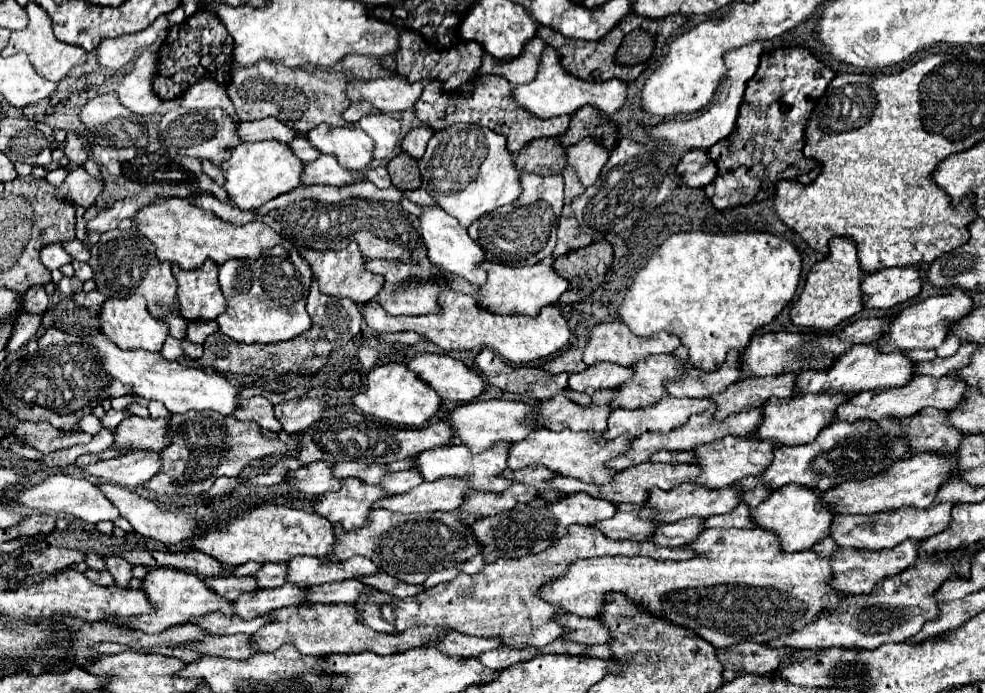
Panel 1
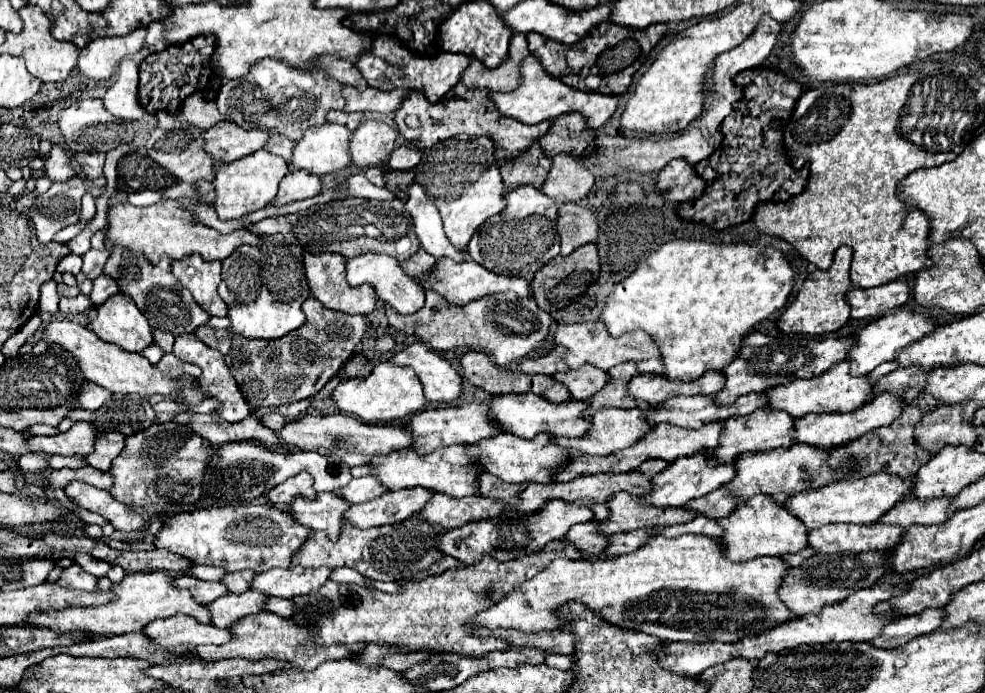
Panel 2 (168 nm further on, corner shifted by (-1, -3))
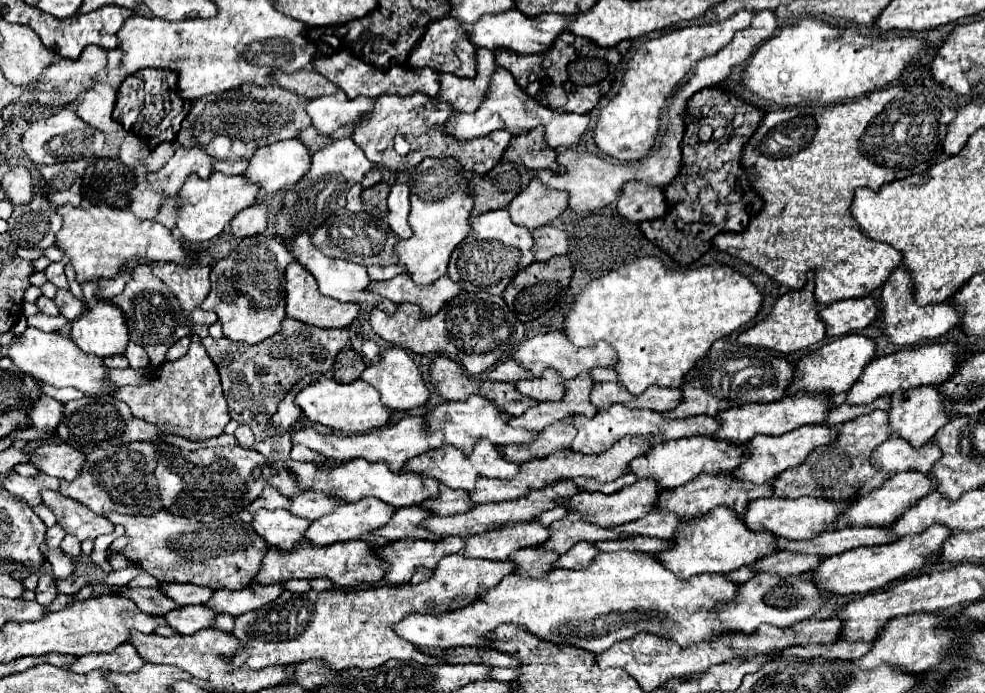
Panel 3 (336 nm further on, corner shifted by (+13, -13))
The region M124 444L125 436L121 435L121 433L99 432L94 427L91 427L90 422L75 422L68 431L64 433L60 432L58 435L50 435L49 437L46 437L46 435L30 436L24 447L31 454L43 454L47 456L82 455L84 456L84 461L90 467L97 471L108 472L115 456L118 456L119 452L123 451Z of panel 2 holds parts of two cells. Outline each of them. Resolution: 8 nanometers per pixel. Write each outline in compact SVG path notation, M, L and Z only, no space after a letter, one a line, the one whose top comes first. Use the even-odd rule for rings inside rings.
M75 422L68 431L58 435L30 436L24 447L31 454L85 456L94 451L95 434L99 431L90 422Z
M115 432L95 434L94 451L84 456L84 461L97 471L108 472L115 456L123 451L125 436Z

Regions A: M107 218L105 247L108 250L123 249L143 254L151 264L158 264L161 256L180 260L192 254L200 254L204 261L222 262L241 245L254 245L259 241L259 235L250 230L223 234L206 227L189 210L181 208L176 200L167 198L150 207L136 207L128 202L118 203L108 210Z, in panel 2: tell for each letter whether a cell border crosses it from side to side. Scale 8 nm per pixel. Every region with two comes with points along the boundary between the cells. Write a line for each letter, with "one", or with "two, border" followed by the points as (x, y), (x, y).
A: one

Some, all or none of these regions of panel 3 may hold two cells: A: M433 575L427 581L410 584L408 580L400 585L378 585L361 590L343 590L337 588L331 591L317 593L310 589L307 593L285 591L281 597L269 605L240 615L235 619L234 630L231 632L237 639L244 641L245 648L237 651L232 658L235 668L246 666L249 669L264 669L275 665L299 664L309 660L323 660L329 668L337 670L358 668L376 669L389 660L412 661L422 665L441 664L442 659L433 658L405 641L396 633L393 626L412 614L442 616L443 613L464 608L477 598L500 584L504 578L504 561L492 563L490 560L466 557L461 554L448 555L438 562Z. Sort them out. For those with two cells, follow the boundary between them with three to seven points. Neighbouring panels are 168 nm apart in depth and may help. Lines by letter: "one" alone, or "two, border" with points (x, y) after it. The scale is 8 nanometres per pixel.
A: one

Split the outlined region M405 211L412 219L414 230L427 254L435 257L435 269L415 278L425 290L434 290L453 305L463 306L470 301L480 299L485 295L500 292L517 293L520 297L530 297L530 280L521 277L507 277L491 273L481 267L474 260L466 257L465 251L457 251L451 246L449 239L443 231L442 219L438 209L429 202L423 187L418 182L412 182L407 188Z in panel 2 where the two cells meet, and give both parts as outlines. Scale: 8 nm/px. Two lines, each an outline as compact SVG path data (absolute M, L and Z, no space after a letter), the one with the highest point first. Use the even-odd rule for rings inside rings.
M412 182L407 188L405 211L412 219L414 230L427 254L435 260L449 258L458 263L467 259L465 251L457 251L451 246L443 231L442 219L438 209L429 202L423 187Z
M446 257L437 259L435 269L417 276L415 281L420 283L425 290L434 290L435 293L442 295L444 299L458 306L467 305L470 301L480 299L480 297L485 295L500 292L513 292L517 293L520 297L531 296L530 280L491 273L478 265L474 260L468 258L460 263Z

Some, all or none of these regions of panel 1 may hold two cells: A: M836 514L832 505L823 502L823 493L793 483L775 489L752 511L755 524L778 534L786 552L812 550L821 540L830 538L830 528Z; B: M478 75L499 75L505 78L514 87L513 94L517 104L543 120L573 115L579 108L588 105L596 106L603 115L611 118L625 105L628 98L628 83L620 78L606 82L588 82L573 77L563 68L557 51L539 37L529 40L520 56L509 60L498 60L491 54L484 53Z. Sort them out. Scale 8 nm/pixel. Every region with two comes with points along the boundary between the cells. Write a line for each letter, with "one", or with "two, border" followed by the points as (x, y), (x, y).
A: one
B: two, border (547, 45), (540, 53), (535, 77), (527, 83), (513, 86)

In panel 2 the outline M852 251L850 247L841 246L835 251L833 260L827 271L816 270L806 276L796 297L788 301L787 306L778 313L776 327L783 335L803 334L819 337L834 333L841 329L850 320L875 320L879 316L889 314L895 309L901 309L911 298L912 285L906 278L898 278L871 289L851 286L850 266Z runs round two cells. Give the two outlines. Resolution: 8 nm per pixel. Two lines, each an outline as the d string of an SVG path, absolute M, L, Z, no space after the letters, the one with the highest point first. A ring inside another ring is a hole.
M841 246L835 251L833 260L827 271L816 270L806 276L796 297L788 301L787 306L778 313L776 327L783 335L803 334L819 337L834 333L851 320L850 306L846 304L845 296L852 286L850 282L850 266L852 251L850 247Z
M898 278L871 289L853 286L847 291L845 301L850 306L851 320L875 320L879 316L901 309L911 298L912 285L906 278Z

